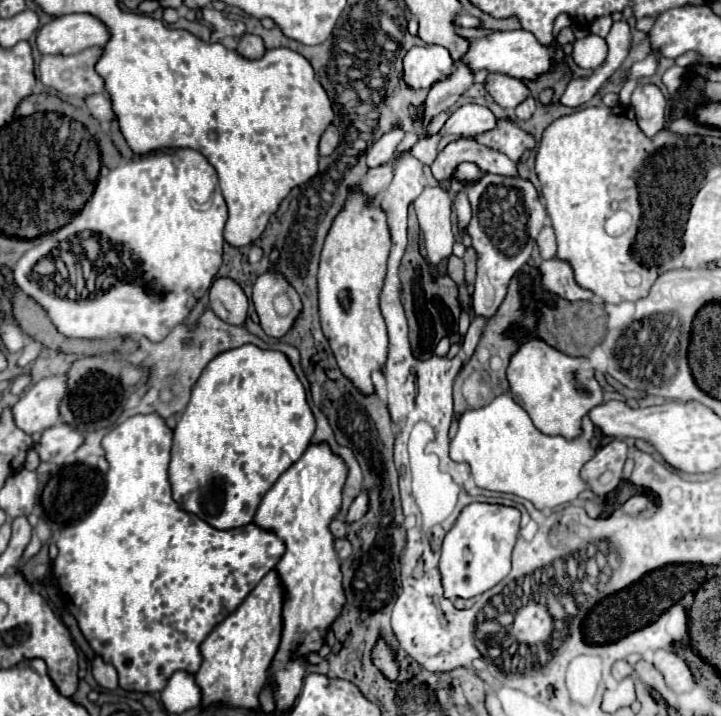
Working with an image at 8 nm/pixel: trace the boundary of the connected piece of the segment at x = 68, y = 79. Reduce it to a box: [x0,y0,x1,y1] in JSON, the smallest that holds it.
[39,47,103,99]

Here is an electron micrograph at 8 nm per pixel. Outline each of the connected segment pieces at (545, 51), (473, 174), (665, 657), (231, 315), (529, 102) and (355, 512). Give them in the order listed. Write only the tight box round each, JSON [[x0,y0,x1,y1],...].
[[463,29,557,81],[455,163,485,181],[653,649,695,693],[209,277,247,325],[515,97,535,119],[347,493,367,523]]

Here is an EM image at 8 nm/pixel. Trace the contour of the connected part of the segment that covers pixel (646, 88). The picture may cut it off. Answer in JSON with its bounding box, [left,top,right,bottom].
[631,85,665,137]

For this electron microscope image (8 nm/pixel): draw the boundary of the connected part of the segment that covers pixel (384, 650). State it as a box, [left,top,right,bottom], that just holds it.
[371,637,401,681]

